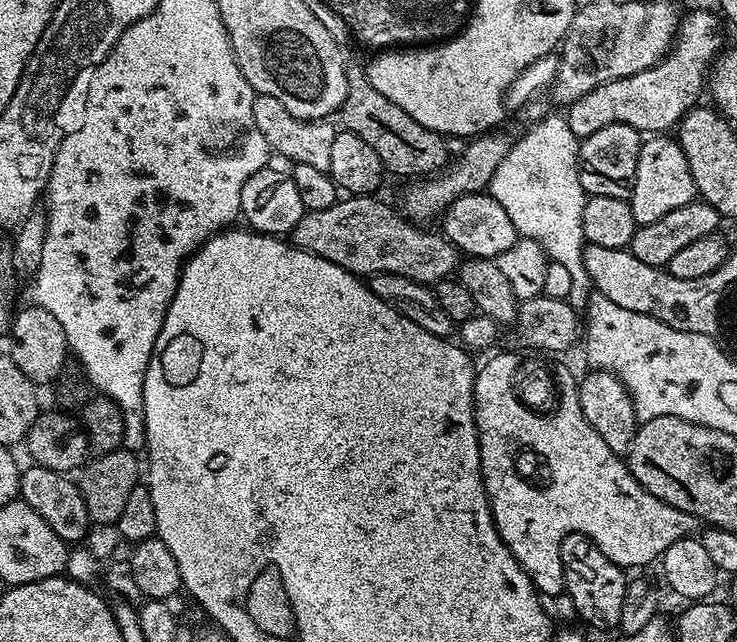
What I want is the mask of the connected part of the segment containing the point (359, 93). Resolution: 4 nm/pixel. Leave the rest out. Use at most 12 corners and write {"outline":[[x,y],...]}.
{"outline":[[348,68],[338,120],[391,175],[428,178],[449,141]]}

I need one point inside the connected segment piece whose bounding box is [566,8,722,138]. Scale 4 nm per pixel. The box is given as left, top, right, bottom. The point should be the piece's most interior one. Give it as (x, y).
(652, 101)

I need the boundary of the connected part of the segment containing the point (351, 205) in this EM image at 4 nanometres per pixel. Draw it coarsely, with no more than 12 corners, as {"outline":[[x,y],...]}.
{"outline":[[375,195],[305,211],[291,243],[434,286],[461,253]]}

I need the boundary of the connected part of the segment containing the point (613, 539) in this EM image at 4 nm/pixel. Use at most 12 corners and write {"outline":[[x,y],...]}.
{"outline":[[512,352],[472,388],[498,534],[540,595],[560,544],[625,570],[702,521],[637,484],[554,368],[551,410],[516,395]]}

